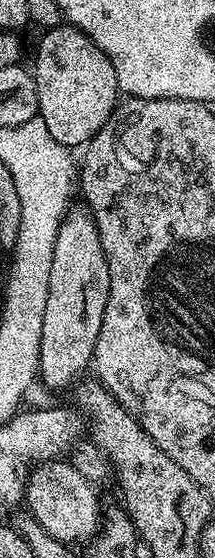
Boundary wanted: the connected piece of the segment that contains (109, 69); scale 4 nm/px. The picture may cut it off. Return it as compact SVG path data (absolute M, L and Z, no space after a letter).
M66 22L57 28L48 28L42 33L39 40L39 49L35 52L33 75L37 86L37 102L39 103L38 119L45 122L45 130L61 142L61 146L72 150L82 149L105 126L105 122L115 111L121 93L117 74L109 62L109 58L94 44L81 29Z

